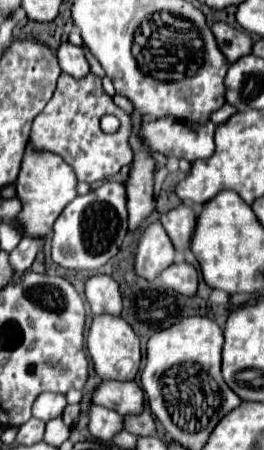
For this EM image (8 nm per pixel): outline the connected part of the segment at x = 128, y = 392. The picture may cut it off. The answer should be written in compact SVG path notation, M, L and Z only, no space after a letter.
M101 381L93 391L93 403L131 415L143 409L143 389L135 381Z

